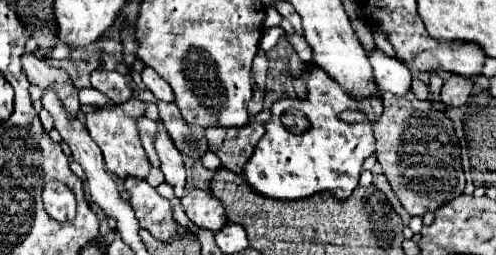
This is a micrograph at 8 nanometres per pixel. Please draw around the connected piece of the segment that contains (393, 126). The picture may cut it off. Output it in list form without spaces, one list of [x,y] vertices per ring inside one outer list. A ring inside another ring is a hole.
[[[384,92],[382,100],[384,112],[372,124],[376,134],[376,158],[406,212],[410,216],[424,216],[424,212],[434,212],[460,196],[466,180],[458,136],[446,112],[436,110],[432,100],[418,100],[414,92],[406,96]]]

